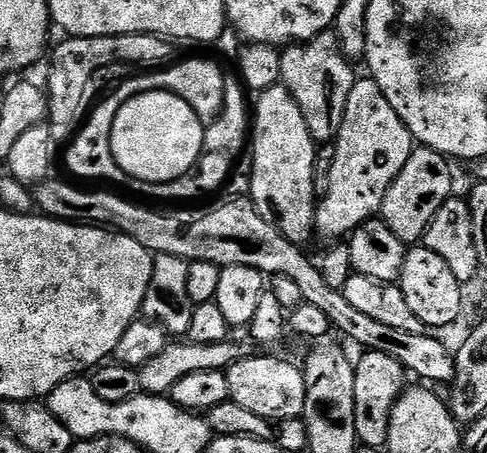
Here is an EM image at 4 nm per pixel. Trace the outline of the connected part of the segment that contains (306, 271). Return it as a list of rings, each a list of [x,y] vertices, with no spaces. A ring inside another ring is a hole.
[[[49,180],[41,182],[35,187],[35,209],[41,215],[56,218],[59,222],[75,222],[81,226],[102,226],[111,228],[121,234],[138,240],[153,255],[169,254],[178,256],[185,262],[209,262],[221,268],[225,266],[245,266],[246,268],[258,268],[265,276],[281,274],[298,283],[302,291],[305,303],[314,305],[328,316],[331,329],[338,332],[341,330],[356,346],[361,346],[361,351],[386,352],[393,360],[398,360],[409,375],[417,374],[425,383],[436,382],[451,383],[456,374],[456,359],[453,351],[448,351],[444,342],[435,338],[435,333],[425,332],[401,332],[399,328],[390,328],[363,312],[357,312],[355,308],[346,301],[343,290],[330,288],[322,276],[319,265],[304,255],[305,251],[295,246],[278,228],[266,224],[262,216],[256,211],[251,201],[228,202],[217,210],[201,216],[197,222],[187,226],[176,218],[167,218],[159,214],[159,209],[148,204],[141,204],[128,196],[121,196],[116,192],[109,192],[104,188],[84,188],[79,190],[71,181],[55,182]]]

